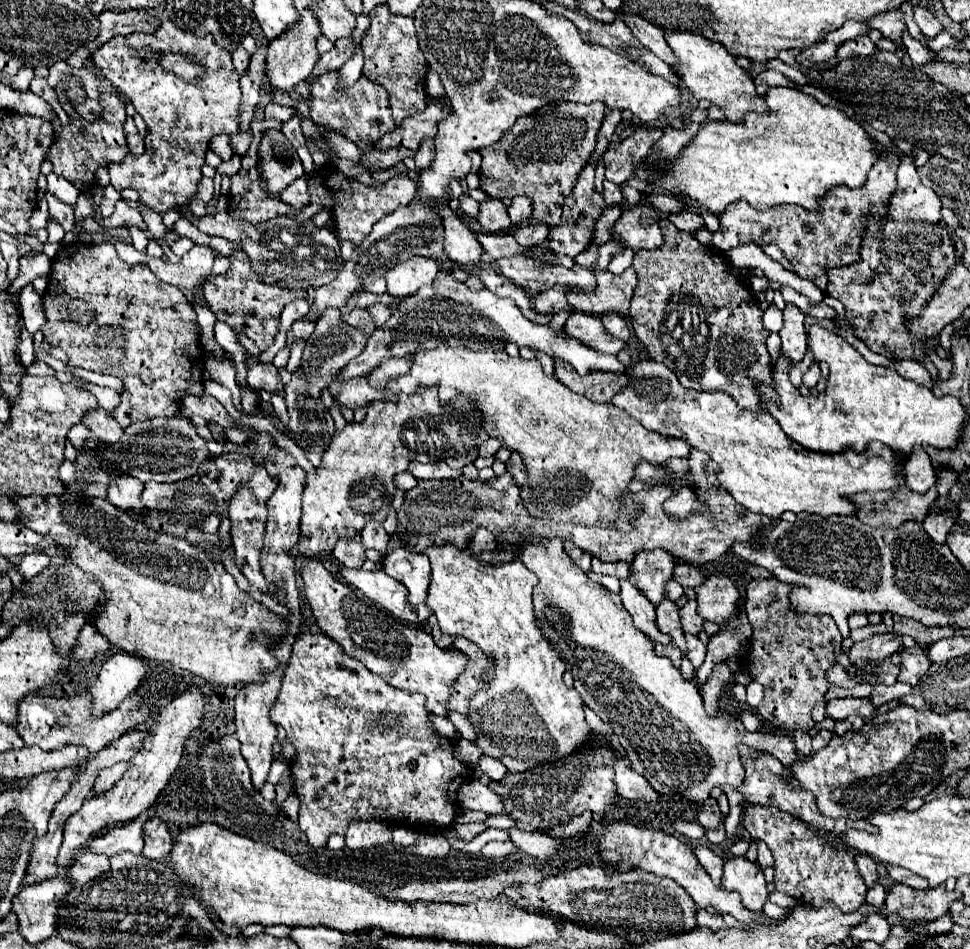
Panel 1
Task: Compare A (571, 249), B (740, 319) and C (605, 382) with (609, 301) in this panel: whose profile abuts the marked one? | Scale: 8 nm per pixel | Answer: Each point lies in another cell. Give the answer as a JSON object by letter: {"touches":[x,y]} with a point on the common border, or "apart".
{"A":"apart","B":{"touches":[634,290]},"C":"apart"}

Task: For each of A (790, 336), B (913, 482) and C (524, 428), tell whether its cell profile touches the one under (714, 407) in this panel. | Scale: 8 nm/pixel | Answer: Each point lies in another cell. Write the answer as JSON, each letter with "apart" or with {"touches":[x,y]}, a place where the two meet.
{"A":"apart","B":{"touches":[904,473]},"C":{"touches":[647,427]}}

